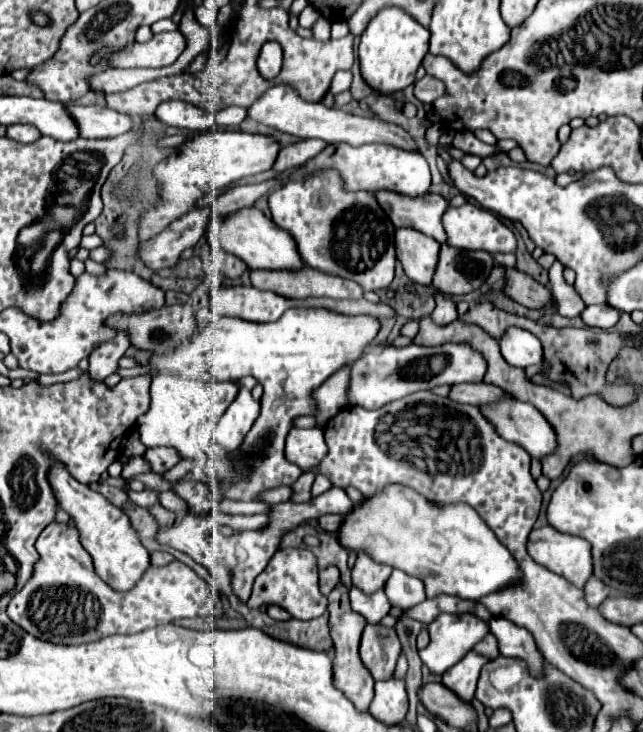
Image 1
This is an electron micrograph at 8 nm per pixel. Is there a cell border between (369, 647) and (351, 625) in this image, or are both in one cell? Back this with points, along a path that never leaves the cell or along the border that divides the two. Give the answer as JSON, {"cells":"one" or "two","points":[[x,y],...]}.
{"cells":"two","points":[[367,623],[362,632],[359,653],[364,666],[369,670],[375,681]]}

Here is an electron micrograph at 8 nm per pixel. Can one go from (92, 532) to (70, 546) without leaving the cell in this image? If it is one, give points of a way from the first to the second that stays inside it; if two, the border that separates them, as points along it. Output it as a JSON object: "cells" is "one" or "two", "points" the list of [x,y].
{"cells":"two","points":[[75,526],[79,532],[80,544],[92,557],[92,564],[96,574],[101,578],[101,581],[110,586]]}

